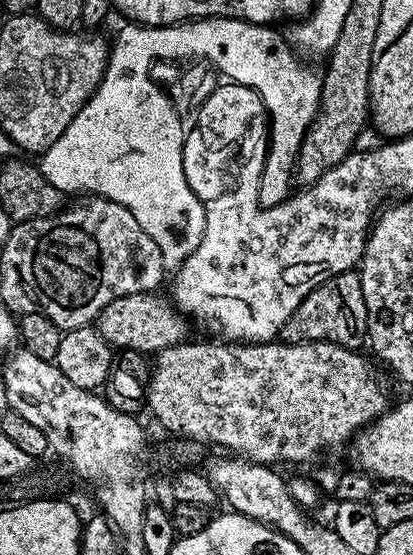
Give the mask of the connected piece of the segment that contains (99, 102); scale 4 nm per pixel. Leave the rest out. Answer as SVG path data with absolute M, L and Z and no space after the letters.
M200 17L193 21L183 21L176 25L135 25L133 23L123 24L122 41L114 41L112 45L112 71L107 71L102 76L102 82L98 85L96 92L84 103L84 107L74 116L74 121L68 123L68 127L64 131L64 135L60 135L60 139L56 139L56 143L52 143L52 147L48 147L45 153L40 157L40 168L44 179L58 188L66 195L72 193L86 193L82 195L93 195L103 197L106 201L112 203L120 203L120 207L124 207L128 211L132 211L132 215L136 215L136 223L140 223L140 227L148 235L152 235L152 243L156 243L156 247L160 247L160 255L162 256L163 266L177 267L183 265L188 259L188 255L192 255L192 251L196 251L196 247L200 243L200 239L204 235L204 227L206 226L206 212L200 207L200 199L196 199L196 195L192 191L192 187L188 187L188 182L183 178L183 168L180 167L179 150L180 138L179 129L180 119L177 117L177 109L174 102L170 99L170 94L161 84L154 84L149 77L149 64L152 59L174 59L186 61L187 59L204 59L216 63L225 73L229 73L230 77L237 77L239 81L245 81L246 84L256 85L260 87L260 91L267 96L266 102L268 111L270 112L270 150L266 152L266 162L264 163L264 171L260 179L260 187L258 188L258 204L263 209L279 205L281 201L285 201L291 192L290 181L292 185L292 174L296 169L298 159L298 148L302 146L302 140L314 118L318 115L318 105L322 102L322 79L319 70L309 69L303 58L292 48L289 40L285 36L282 37L277 33L277 28L269 25L257 25L251 21L241 21L240 19L232 19L231 17Z

